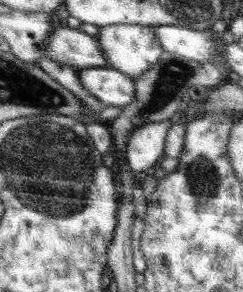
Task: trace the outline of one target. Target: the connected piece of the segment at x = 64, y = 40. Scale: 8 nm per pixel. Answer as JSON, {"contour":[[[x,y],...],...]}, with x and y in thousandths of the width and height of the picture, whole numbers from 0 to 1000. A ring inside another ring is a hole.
{"contour":[[[239,96],[185,144],[177,175],[267,223],[333,236],[449,229],[449,202],[416,168],[407,127],[374,123],[329,99]]]}

